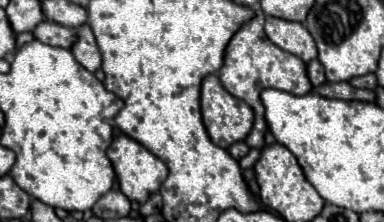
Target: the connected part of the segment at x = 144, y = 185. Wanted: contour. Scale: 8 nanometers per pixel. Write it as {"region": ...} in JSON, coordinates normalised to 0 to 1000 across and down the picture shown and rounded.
{"region":[[[307,604],[292,631],[281,712],[292,721],[292,748],[302,766],[313,856],[339,901],[365,919],[375,919],[391,874],[411,865],[438,793],[438,748],[328,604]]]}

